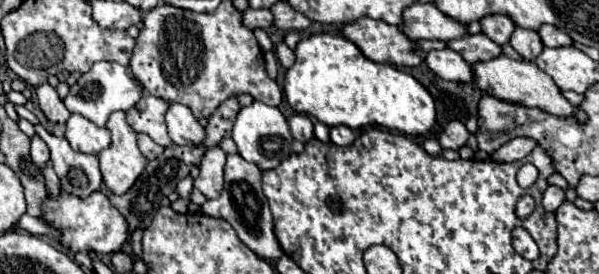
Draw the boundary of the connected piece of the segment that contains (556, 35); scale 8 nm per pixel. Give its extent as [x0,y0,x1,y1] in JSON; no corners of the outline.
[538,25,574,47]

